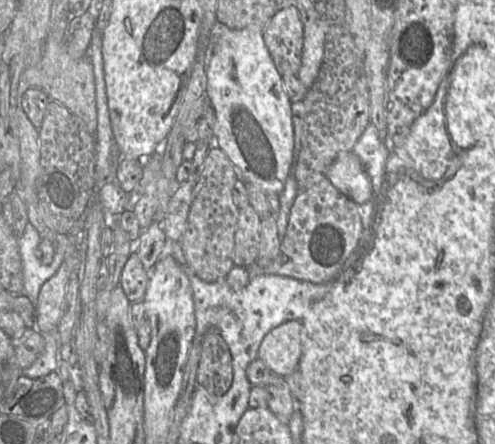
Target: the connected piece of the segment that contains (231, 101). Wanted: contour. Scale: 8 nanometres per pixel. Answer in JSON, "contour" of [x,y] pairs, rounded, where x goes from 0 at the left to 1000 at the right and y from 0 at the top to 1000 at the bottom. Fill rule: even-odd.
{"contour":[[[465,65],[448,79],[416,151],[416,221],[434,250],[432,302],[487,399],[533,435],[564,439],[590,390],[590,232],[533,97],[529,65]]]}

